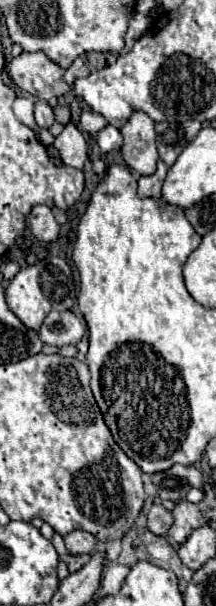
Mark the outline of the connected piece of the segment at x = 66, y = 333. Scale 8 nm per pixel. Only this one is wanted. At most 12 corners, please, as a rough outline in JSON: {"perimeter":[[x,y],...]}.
{"perimeter":[[50,312],[40,340],[50,346],[78,344],[84,326],[72,312]]}

